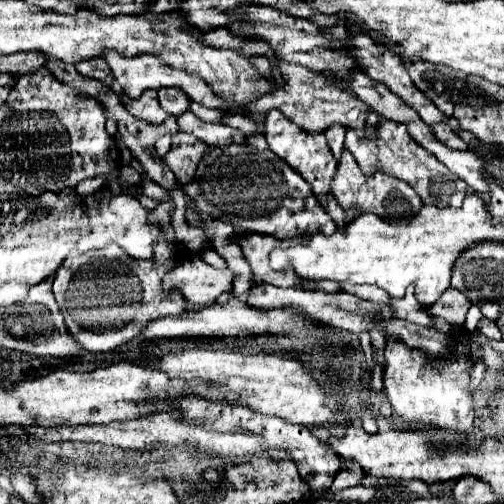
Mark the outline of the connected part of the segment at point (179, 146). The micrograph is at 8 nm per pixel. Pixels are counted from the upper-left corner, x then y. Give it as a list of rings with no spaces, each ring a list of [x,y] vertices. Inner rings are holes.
[[[187,133],[173,135],[171,143],[171,171],[179,179],[181,185],[187,185],[193,181],[197,165],[201,157],[205,155],[207,145]]]

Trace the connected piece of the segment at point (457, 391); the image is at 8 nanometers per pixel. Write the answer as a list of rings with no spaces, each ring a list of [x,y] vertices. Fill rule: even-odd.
[[[389,339],[385,359],[387,367],[383,385],[397,417],[401,417],[413,429],[429,425],[441,429],[455,429],[459,433],[471,433],[475,417],[473,399],[467,393],[467,387],[473,365],[471,361],[467,361],[467,357],[447,357],[435,361],[435,365],[427,365],[427,361],[419,357],[417,349],[411,349],[397,339]]]

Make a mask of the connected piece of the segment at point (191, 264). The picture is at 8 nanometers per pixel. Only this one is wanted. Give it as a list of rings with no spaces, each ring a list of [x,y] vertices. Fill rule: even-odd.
[[[189,257],[163,277],[161,289],[163,293],[181,293],[189,303],[209,305],[231,287],[231,281],[231,269],[215,269],[199,257]]]

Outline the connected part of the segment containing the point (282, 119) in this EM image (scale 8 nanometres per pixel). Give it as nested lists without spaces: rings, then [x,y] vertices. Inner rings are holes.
[[[269,111],[267,119],[265,119],[265,139],[269,143],[269,149],[275,151],[283,161],[287,161],[287,165],[291,165],[311,185],[315,197],[326,197],[326,210],[338,228],[346,226],[348,219],[345,217],[344,210],[337,203],[332,193],[329,193],[331,179],[335,177],[335,171],[337,171],[337,161],[335,161],[331,149],[327,147],[325,135],[305,133],[293,121],[289,121],[281,111]],[[327,193],[329,194],[327,195]]]

